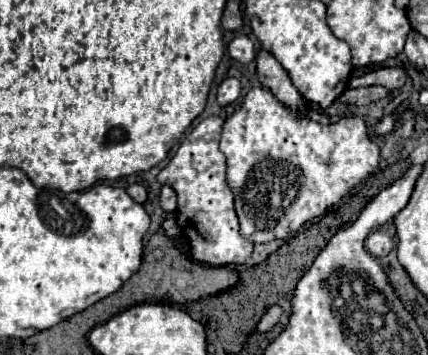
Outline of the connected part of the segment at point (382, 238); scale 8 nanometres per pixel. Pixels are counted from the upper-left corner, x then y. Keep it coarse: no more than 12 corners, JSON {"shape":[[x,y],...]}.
{"shape":[[372,231],[366,249],[374,257],[386,257],[394,239],[382,231]]}

